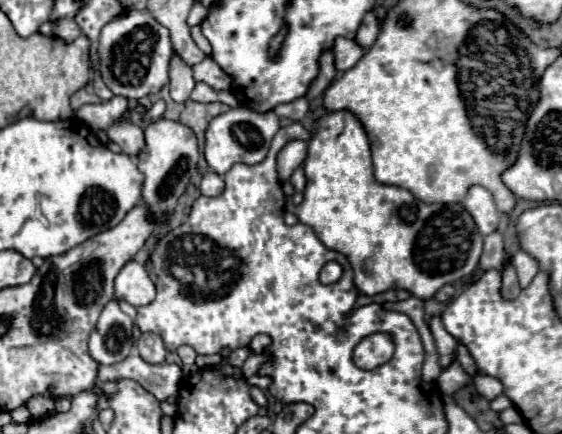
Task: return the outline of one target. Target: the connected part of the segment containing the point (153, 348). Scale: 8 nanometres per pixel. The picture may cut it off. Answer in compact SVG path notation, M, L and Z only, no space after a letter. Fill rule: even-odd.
M142 333L138 343L136 343L136 349L140 353L140 357L146 361L146 363L164 363L166 361L166 355L168 351L164 349L164 343L162 339L156 335L156 333Z

